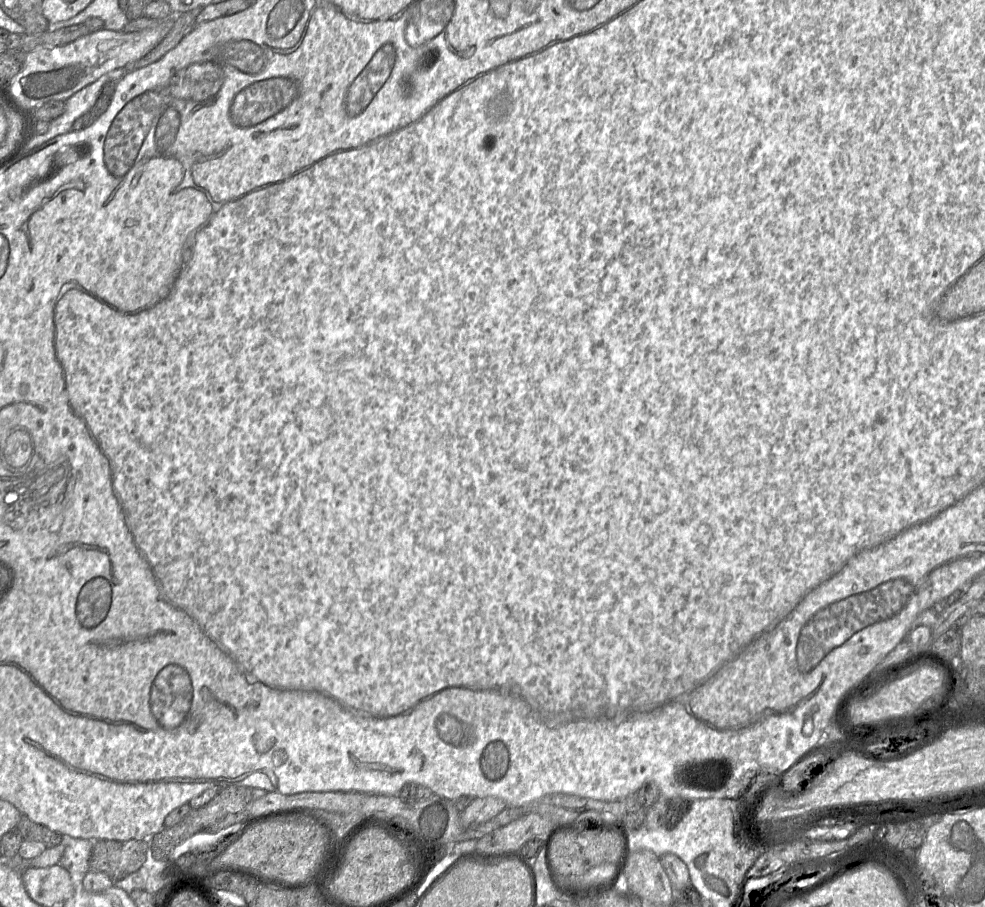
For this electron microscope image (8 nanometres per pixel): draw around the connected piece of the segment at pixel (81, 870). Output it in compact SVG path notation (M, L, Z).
M63 835L64 853L59 864L69 871L76 890L84 889L82 880L90 871L89 861L93 849L93 840Z

